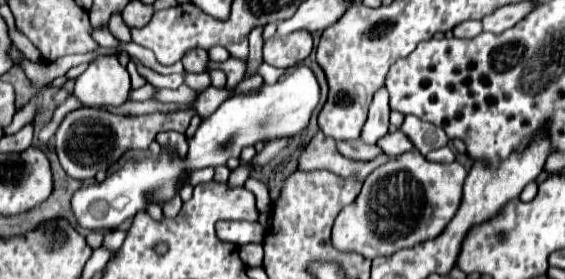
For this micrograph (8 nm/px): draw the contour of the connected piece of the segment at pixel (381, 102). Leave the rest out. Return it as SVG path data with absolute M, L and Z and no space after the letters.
M380 88L372 98L368 120L366 120L364 130L362 130L364 142L376 144L376 140L388 132L388 114L390 114L388 92L386 92L386 88Z

